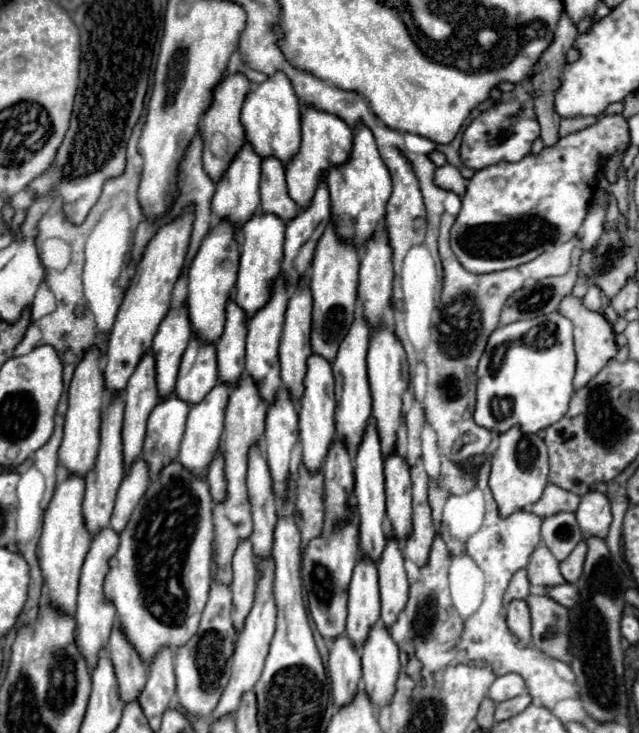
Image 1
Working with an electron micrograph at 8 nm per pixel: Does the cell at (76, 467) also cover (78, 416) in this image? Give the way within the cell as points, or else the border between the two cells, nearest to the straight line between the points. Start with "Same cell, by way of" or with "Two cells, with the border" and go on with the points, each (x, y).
Same cell, by way of (77, 442)

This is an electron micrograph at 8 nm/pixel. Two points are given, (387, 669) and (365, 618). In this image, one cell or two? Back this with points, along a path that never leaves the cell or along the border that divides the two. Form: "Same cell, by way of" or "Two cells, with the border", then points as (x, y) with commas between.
Two cells, with the border (360, 649), (362, 648), (362, 645), (364, 644), (364, 641), (366, 640), (366, 637), (368, 636), (370, 629), (376, 623), (381, 622)

